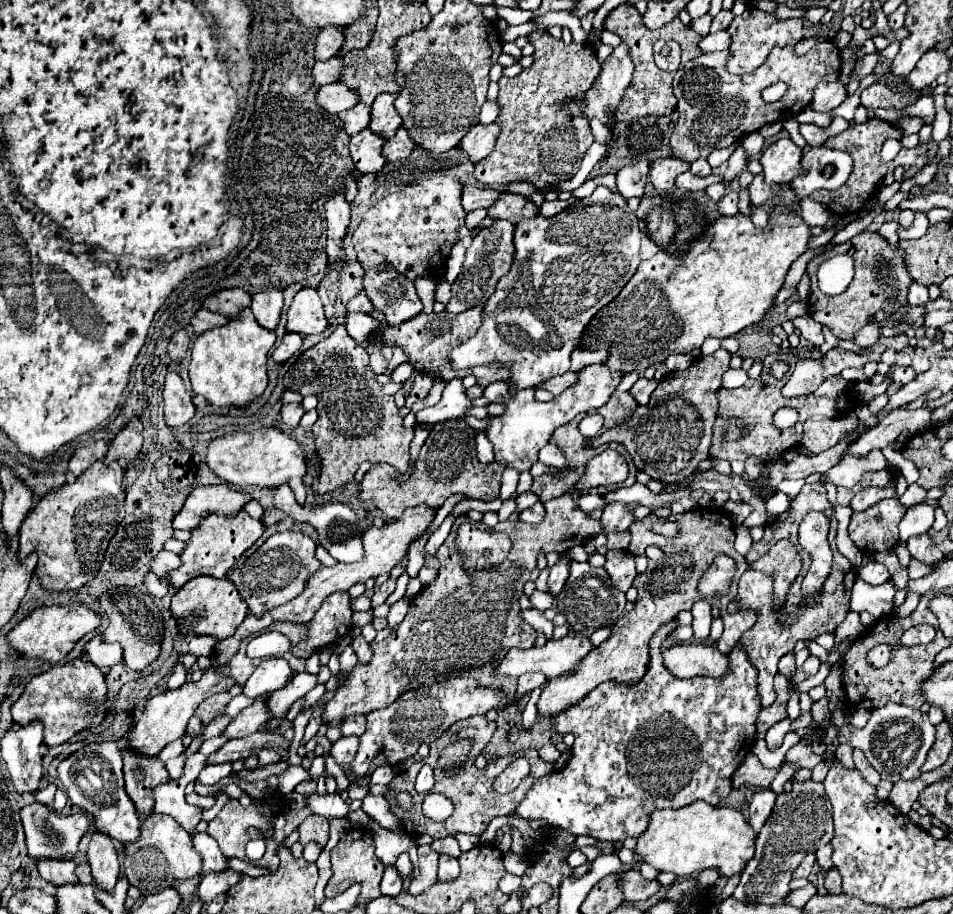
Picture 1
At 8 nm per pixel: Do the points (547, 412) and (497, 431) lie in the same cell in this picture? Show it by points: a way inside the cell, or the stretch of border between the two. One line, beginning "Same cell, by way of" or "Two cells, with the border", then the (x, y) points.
Same cell, by way of (498, 438)

